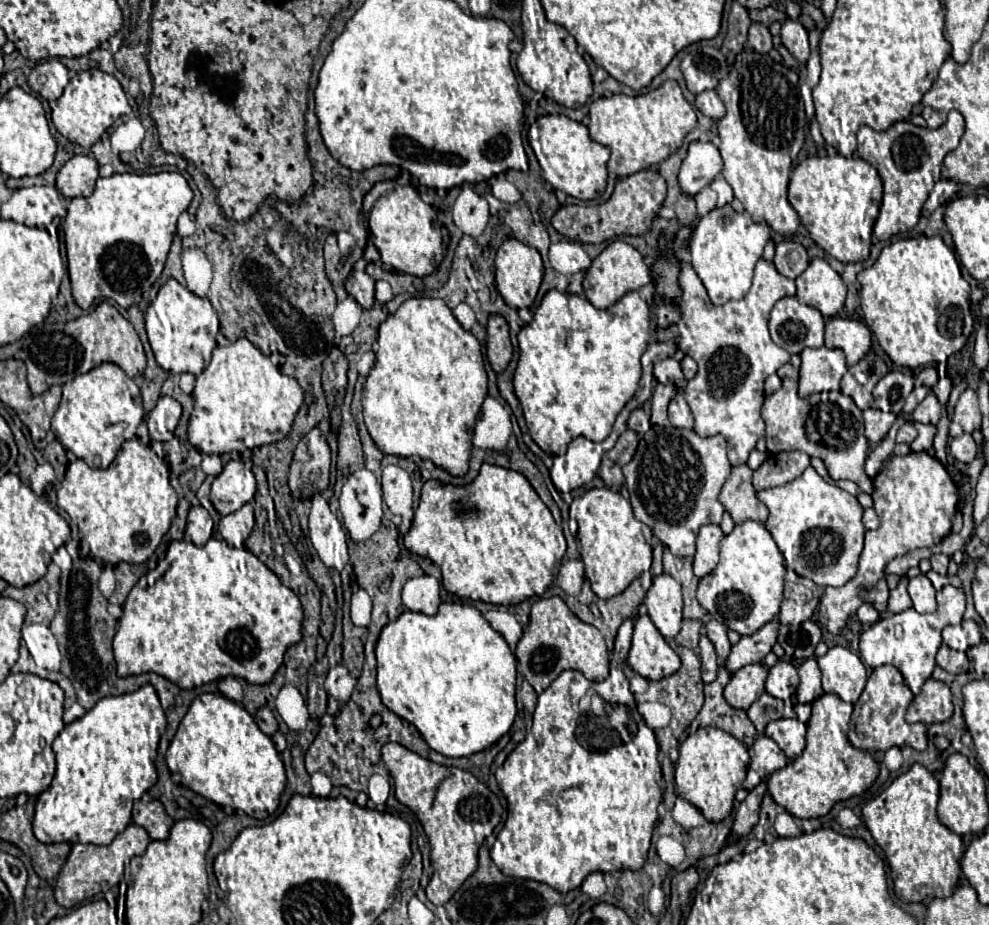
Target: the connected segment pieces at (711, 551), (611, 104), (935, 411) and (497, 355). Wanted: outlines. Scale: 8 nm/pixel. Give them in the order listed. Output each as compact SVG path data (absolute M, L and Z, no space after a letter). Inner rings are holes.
M706 524L700 528L696 538L696 556L694 556L694 574L698 578L702 578L704 574L716 568L720 538L724 538L724 534L718 524Z
M666 80L660 88L634 98L626 94L600 98L590 104L588 116L590 138L610 148L608 172L616 176L630 176L652 164L660 164L682 146L684 136L696 126L696 112L674 80Z
M928 394L928 396L916 406L916 410L912 412L912 418L914 418L916 422L922 422L922 424L938 424L940 414L942 414L942 406L938 404L938 398L936 398L934 394Z
M490 314L488 318L488 338L486 338L486 356L494 372L502 372L512 358L512 342L508 334L508 324L500 314Z

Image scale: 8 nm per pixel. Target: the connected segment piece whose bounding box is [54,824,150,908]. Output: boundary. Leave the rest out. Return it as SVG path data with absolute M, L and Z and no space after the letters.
M128 826L120 833L108 846L94 846L94 844L74 844L72 852L66 860L66 864L62 866L60 874L58 874L58 882L54 888L54 896L56 902L64 908L74 908L76 904L80 904L86 898L92 898L98 892L110 890L112 886L116 886L122 876L124 876L124 854L128 852L128 856L138 856L144 854L146 846L150 844L150 838L146 834L146 840L142 840L142 828L140 826Z

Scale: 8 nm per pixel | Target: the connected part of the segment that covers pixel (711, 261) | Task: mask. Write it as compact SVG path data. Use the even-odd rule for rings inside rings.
M730 204L714 208L696 222L690 236L690 262L714 304L726 304L728 300L746 296L752 284L752 270L762 258L768 238L770 226L766 222L752 222L748 212L734 212Z

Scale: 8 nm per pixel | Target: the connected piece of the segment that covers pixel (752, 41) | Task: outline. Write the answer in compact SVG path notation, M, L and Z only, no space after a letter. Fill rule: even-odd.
M752 22L748 28L748 46L754 48L756 52L770 52L772 50L772 34L764 24Z

